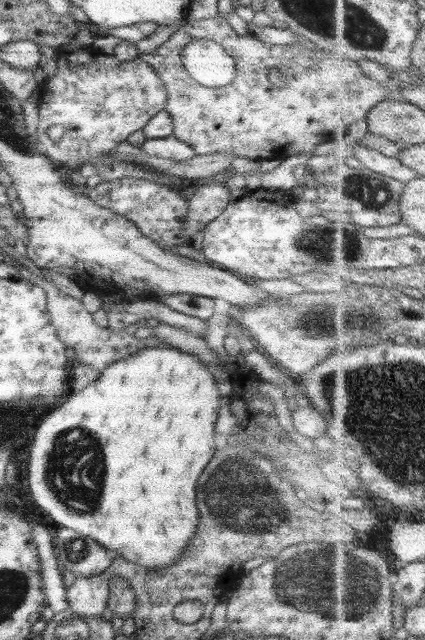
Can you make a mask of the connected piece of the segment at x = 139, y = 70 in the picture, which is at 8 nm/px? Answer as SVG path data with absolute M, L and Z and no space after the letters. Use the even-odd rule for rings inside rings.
M81 49L70 51L66 57L57 56L54 75L49 76L42 86L37 113L36 143L44 156L63 169L70 159L86 161L92 157L107 155L117 143L124 141L132 132L142 126L155 113L162 110L166 103L167 93L156 72L140 57L130 61L118 61L112 54L87 53ZM52 125L62 125L62 135L57 142L46 135L46 129Z

